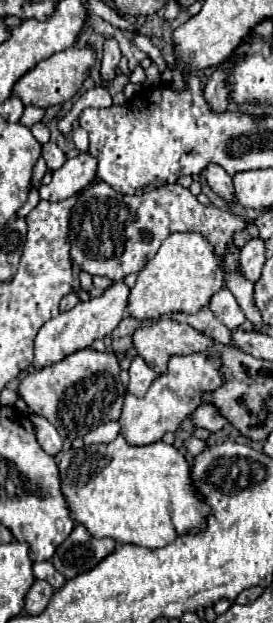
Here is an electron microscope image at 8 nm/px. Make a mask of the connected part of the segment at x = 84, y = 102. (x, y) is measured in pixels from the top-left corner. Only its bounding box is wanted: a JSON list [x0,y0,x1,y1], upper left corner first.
[58,85,112,135]

